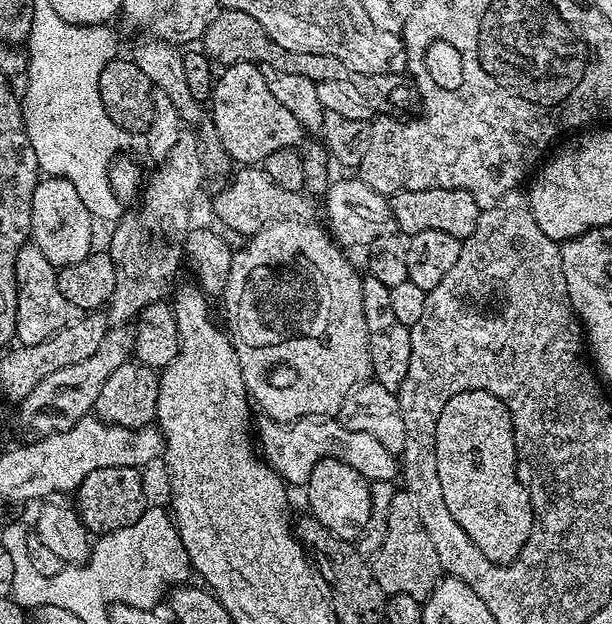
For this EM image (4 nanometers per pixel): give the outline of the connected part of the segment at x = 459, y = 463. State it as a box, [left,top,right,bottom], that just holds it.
[435,390,533,565]

